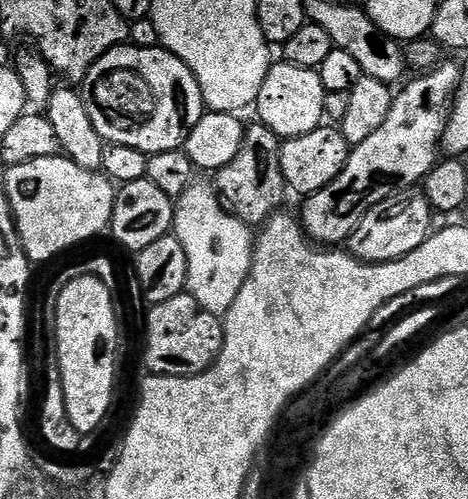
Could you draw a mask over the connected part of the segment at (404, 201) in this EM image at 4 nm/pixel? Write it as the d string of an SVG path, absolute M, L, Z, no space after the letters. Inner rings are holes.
M413 189L398 193L392 199L384 199L382 203L375 205L367 213L367 217L363 217L363 221L347 241L347 250L350 255L363 260L364 263L389 264L419 249L428 241L435 227L433 218L435 218L433 206L424 194Z

